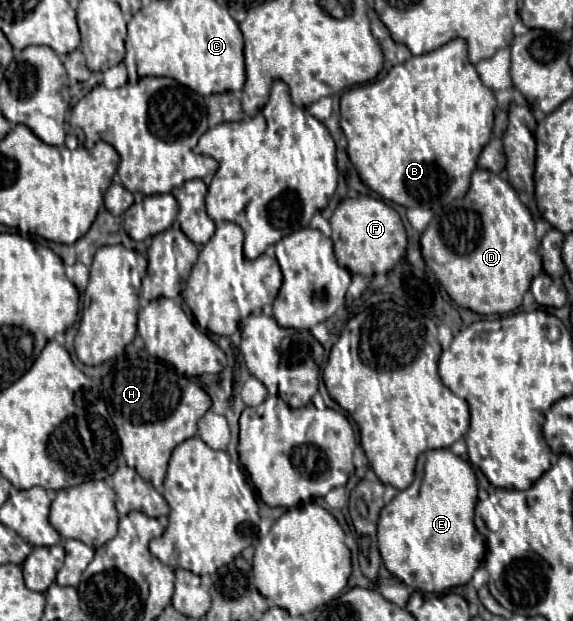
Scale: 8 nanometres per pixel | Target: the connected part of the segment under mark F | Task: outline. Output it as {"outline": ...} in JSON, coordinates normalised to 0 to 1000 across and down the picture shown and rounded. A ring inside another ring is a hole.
{"outline":[[[630,314],[620,320],[595,324],[578,349],[578,369],[588,424],[609,440],[637,446],[675,440],[707,411],[710,401],[710,378],[696,343],[672,324],[654,317]]]}

